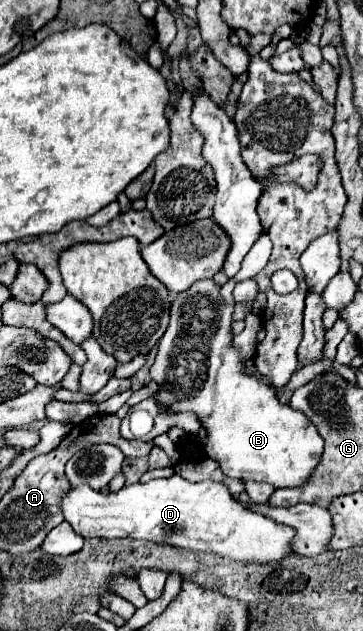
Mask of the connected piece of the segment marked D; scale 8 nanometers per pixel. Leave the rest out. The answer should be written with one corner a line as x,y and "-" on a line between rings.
174,475
170,479
154,479
148,483
124,485
116,493
112,493
112,491
102,493
102,491
90,489
88,485
80,485
80,487
72,487
66,493
66,497
62,497
60,509
62,509
64,519
82,537
148,539
148,541
156,541
156,543
184,547
190,551
212,551
212,553
218,553
218,555
234,559
234,561
254,561
254,563
280,561
282,557
292,555
288,541
292,541
294,529
288,529
286,525
278,525
264,515
248,511
228,493
226,485
214,483
214,481
192,483
192,481
182,479
180,475

